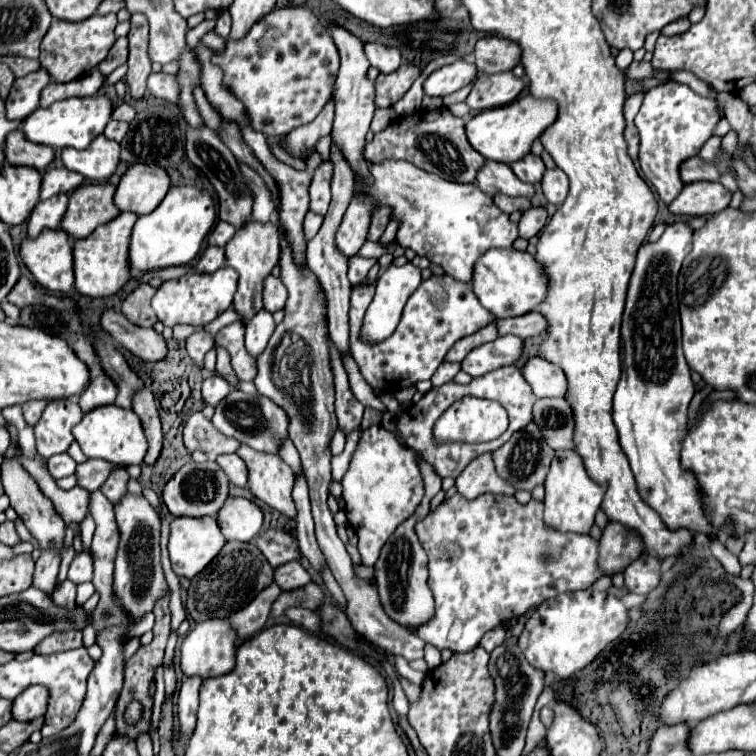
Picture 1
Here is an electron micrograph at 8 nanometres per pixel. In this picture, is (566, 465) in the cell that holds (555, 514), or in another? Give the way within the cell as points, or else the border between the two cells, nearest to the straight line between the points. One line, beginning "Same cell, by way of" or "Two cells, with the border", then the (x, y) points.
Same cell, by way of (551, 505), (564, 480)

